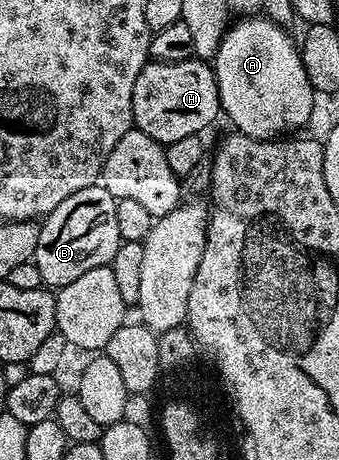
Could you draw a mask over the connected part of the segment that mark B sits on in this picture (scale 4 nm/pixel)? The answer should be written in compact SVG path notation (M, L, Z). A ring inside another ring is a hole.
M98 183L83 187L83 191L75 191L75 195L63 199L63 203L40 222L39 247L35 247L32 260L39 267L39 275L46 286L75 283L75 279L86 271L95 271L95 267L113 262L115 251L119 251L122 242L119 222L115 220L117 202L104 184Z

